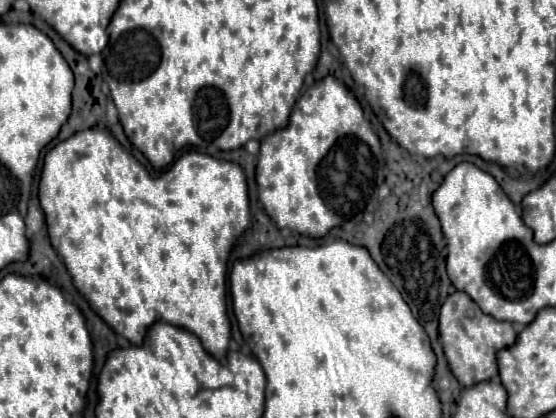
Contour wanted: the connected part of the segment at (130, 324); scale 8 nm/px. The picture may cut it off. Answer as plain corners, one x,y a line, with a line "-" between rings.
93,126
81,132
75,132
67,140
59,142
53,146
45,158
43,158
43,170
41,170
41,180
39,180
39,204
45,212
45,222
47,222
47,232
51,246
57,250
57,254
63,258
75,288
79,294
89,302
89,306
121,336
125,336
131,344
141,344
145,338
147,328
157,322
165,320
173,326
185,328
199,336
203,348
211,352
215,358
223,360
227,354
229,346
229,320
227,320
227,310
225,310
225,272
227,272
227,260
229,260
229,250
235,242
237,236
241,236
247,226
249,226
249,198
247,198
247,182
245,174
239,164
235,162
219,162
213,156
201,154
201,152
185,152
181,154
179,160
173,162
169,170
165,170
159,176
151,176
149,170
137,162
133,154
129,154
105,126

